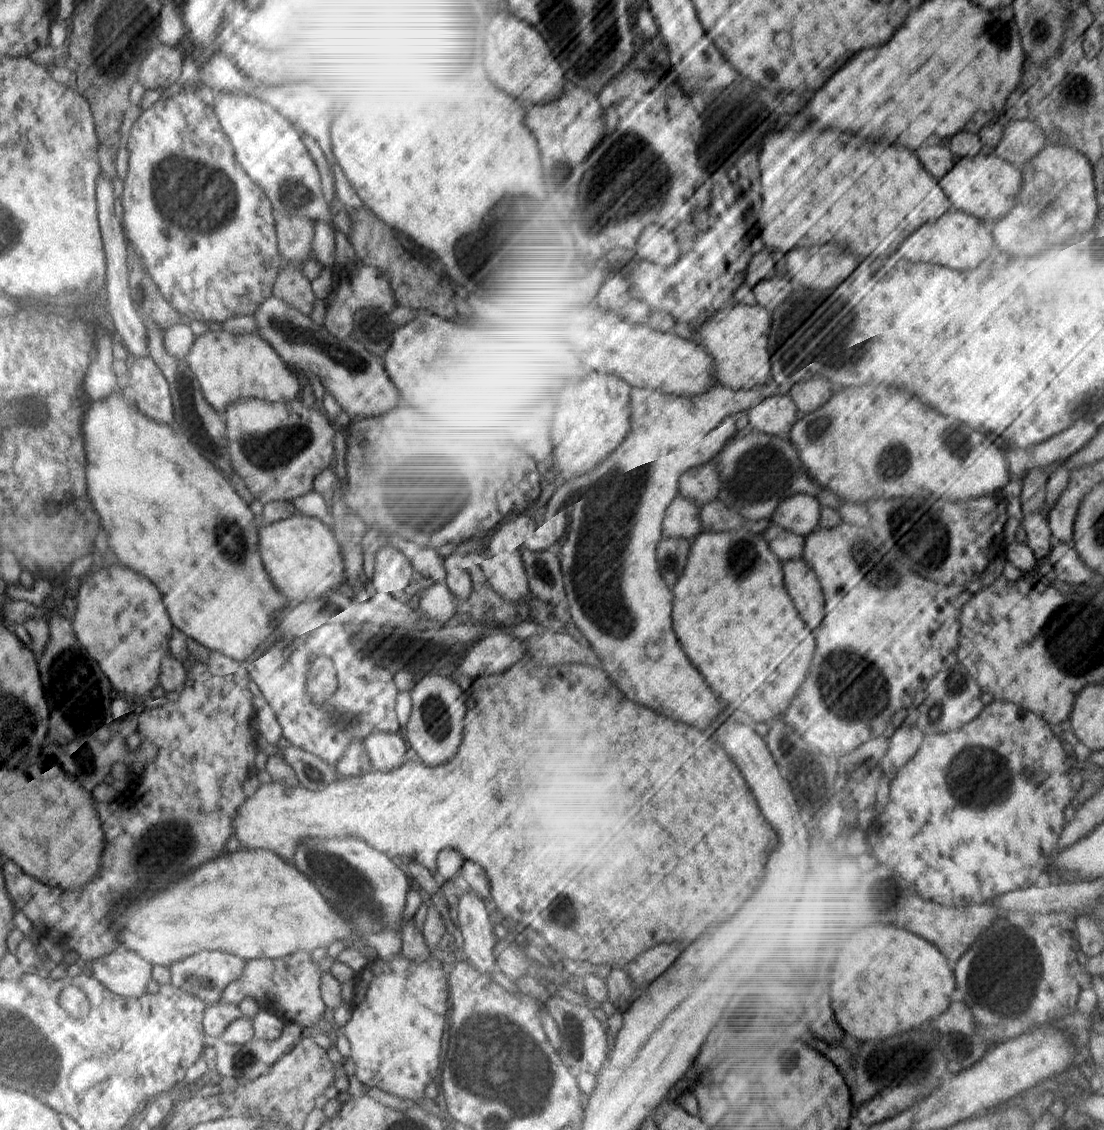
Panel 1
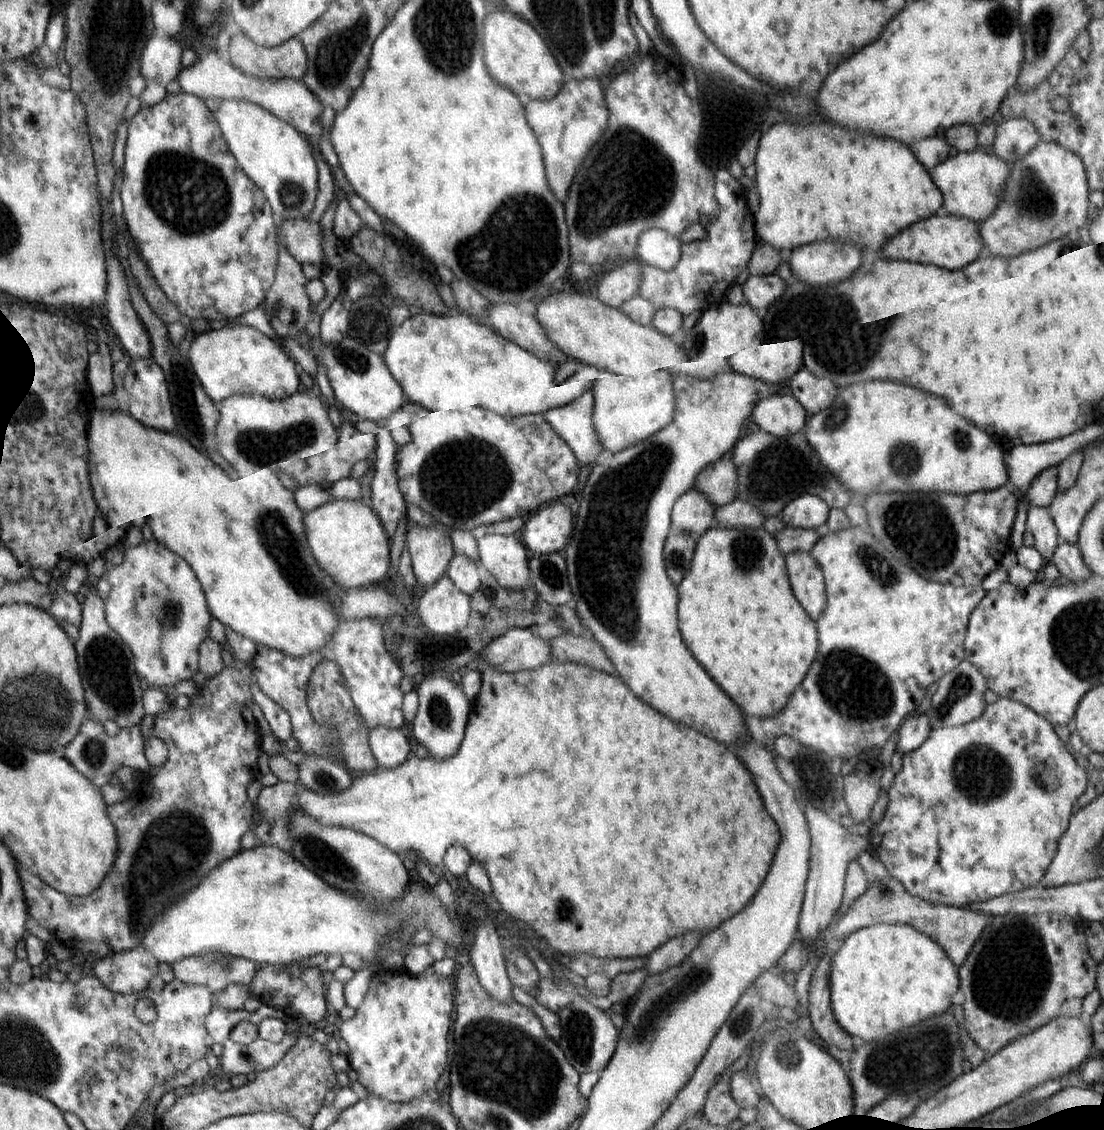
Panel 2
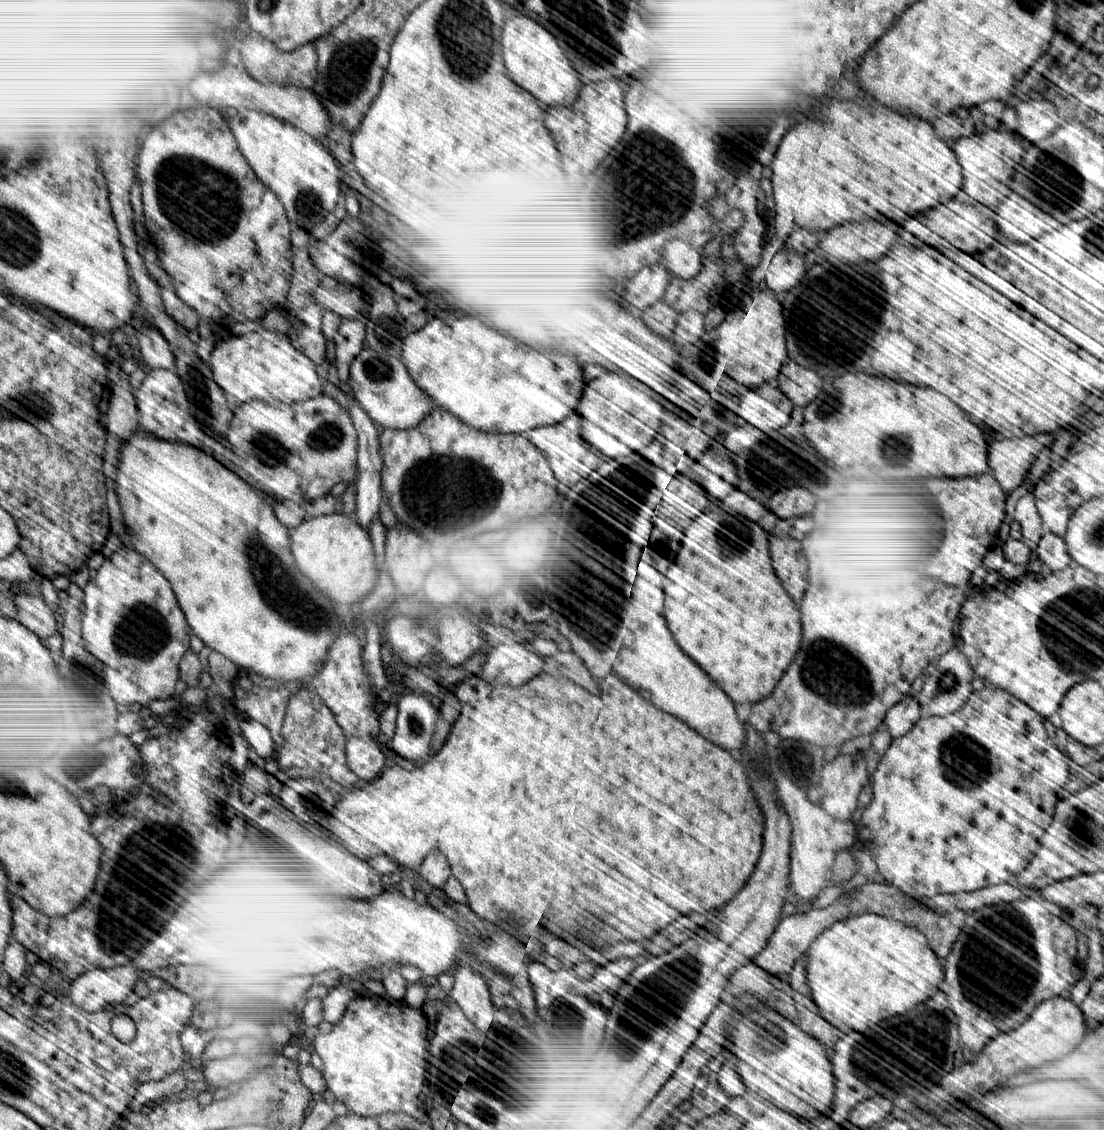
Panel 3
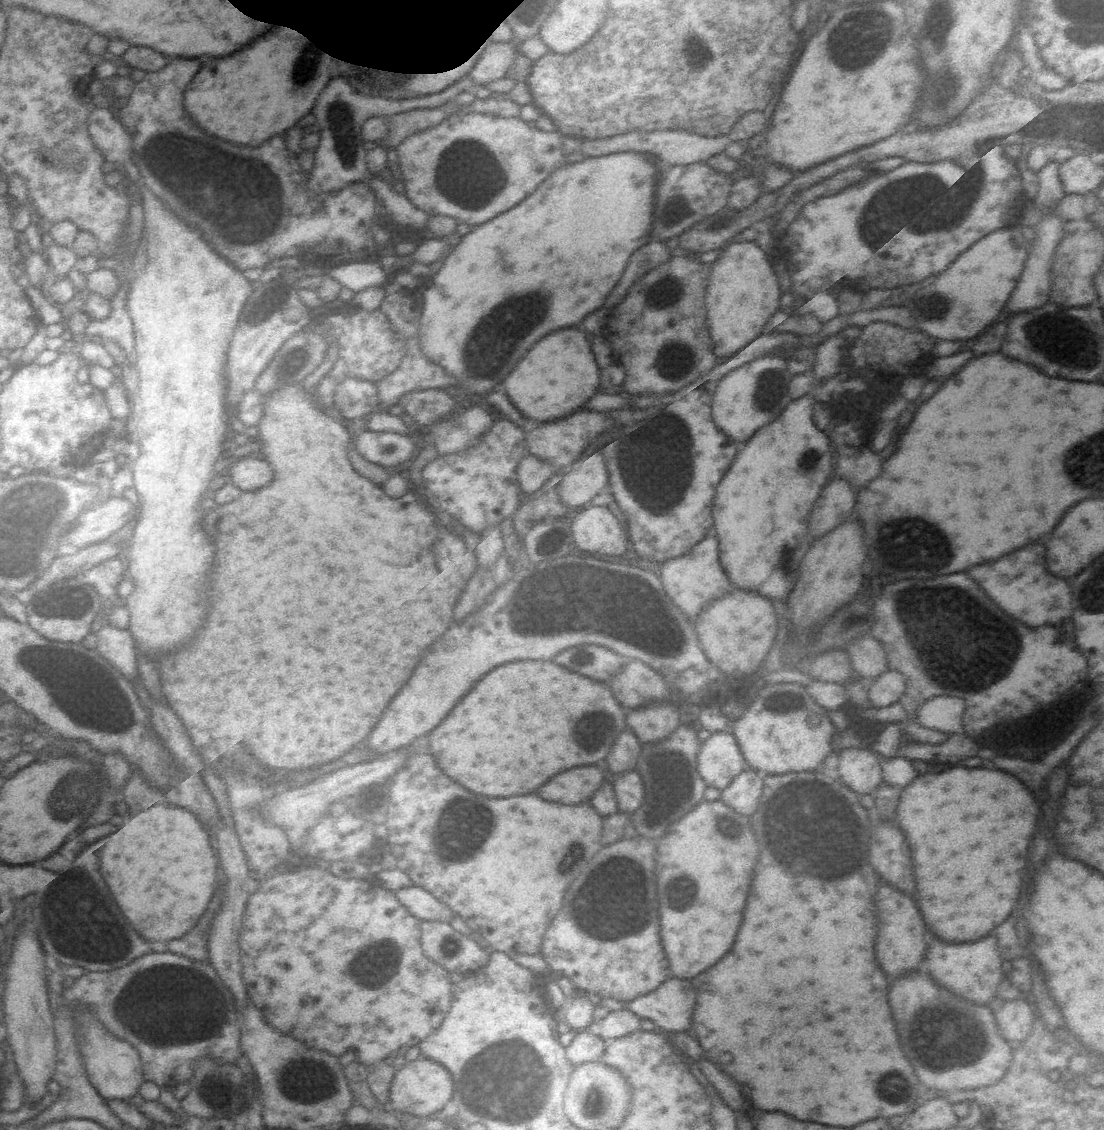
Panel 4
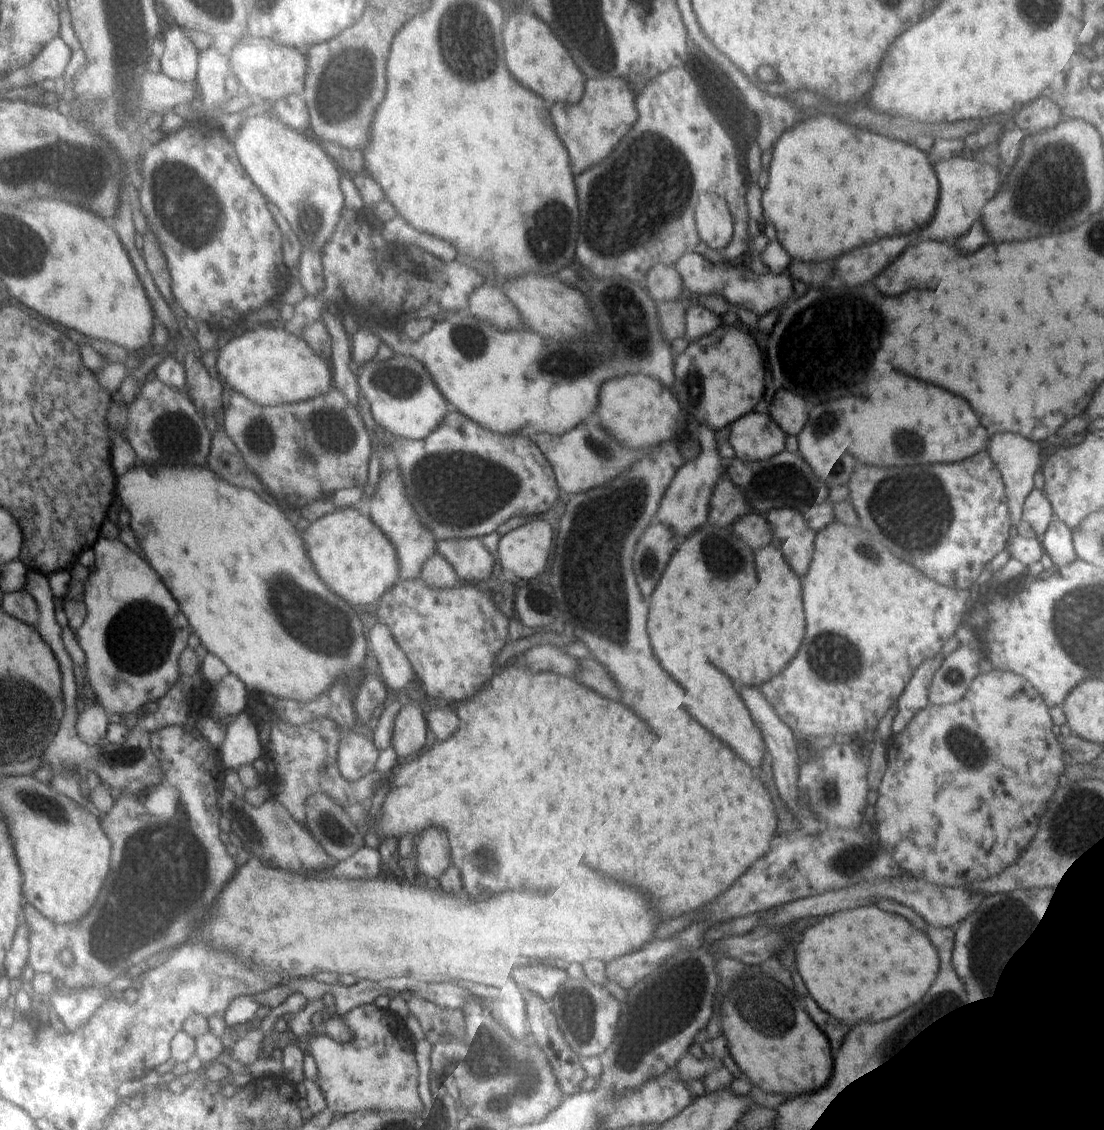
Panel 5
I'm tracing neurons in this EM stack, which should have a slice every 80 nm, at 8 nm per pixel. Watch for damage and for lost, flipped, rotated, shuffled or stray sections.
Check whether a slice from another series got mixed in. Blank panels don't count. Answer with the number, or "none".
none

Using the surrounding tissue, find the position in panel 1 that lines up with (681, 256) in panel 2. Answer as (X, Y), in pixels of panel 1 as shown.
(685, 258)

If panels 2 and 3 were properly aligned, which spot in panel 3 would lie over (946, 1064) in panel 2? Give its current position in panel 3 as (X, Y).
(932, 1058)

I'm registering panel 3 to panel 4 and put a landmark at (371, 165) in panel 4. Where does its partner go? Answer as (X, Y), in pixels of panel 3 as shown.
(130, 731)

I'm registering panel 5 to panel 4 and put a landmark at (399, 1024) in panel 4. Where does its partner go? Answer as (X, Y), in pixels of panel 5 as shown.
(1029, 729)

